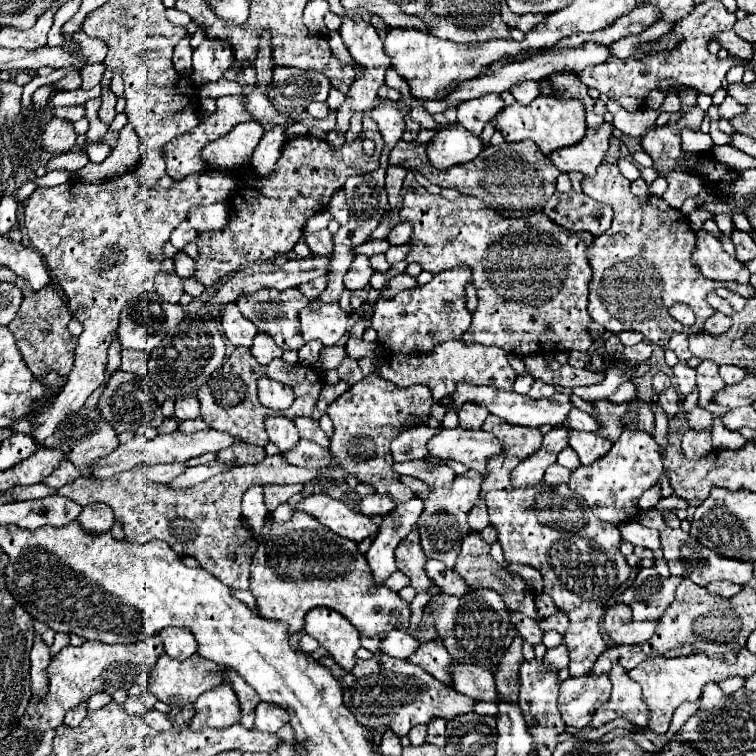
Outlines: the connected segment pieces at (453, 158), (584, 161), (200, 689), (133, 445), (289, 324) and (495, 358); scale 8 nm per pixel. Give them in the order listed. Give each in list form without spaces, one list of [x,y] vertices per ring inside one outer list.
[[[455,124],[439,128],[439,132],[427,142],[427,158],[433,168],[447,170],[451,166],[475,160],[481,148],[481,138],[473,136],[463,126]]]
[[[603,122],[597,128],[587,128],[587,136],[579,140],[579,144],[571,148],[559,148],[547,158],[561,170],[561,172],[581,172],[585,176],[593,176],[597,166],[603,162],[607,148],[609,148],[609,138],[611,138],[613,126]]]
[[[163,654],[159,658],[159,662],[155,664],[151,678],[147,680],[147,690],[153,692],[161,702],[167,702],[171,706],[183,708],[183,704],[193,704],[203,692],[219,686],[225,682],[223,672],[215,672],[215,664],[211,664],[211,660],[203,660],[199,654],[187,658],[187,660],[173,660],[167,654]]]
[[[203,430],[203,432],[195,432],[195,434],[183,434],[183,432],[173,432],[173,434],[159,434],[151,440],[147,440],[145,436],[139,436],[135,434],[129,442],[125,444],[119,444],[117,450],[113,450],[109,456],[101,458],[95,462],[95,466],[91,468],[91,476],[93,478],[109,478],[121,470],[131,470],[139,464],[171,464],[171,462],[187,462],[191,458],[197,458],[201,454],[207,454],[207,452],[221,452],[223,448],[229,448],[231,444],[237,444],[237,442],[243,442],[239,440],[237,436],[231,436],[227,432],[217,432],[217,430]]]
[[[297,287],[281,292],[275,289],[272,290],[272,288],[261,288],[258,291],[259,297],[264,293],[264,296],[272,298],[269,302],[249,302],[247,298],[237,300],[237,306],[243,312],[243,316],[247,316],[261,332],[273,336],[273,340],[277,342],[277,346],[281,350],[299,350],[305,344],[305,341],[299,334],[299,320],[297,320],[297,317],[299,319],[301,309],[311,304],[311,298],[302,295]]]
[[[445,340],[437,344],[429,356],[413,356],[401,354],[383,362],[377,374],[397,386],[413,386],[423,384],[431,390],[435,400],[447,398],[457,382],[467,382],[475,386],[495,386],[503,390],[511,390],[515,380],[515,370],[507,362],[507,354],[499,346],[483,346],[483,344],[467,344],[465,340]]]

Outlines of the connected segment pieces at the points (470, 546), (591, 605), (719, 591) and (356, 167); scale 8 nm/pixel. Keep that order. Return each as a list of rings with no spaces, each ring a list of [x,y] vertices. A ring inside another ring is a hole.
[[[469,532],[461,543],[461,552],[459,552],[459,558],[457,558],[457,564],[455,564],[455,572],[459,576],[463,576],[471,588],[491,588],[491,590],[499,592],[503,596],[503,600],[505,600],[505,604],[507,604],[509,610],[517,610],[517,612],[523,612],[523,614],[527,614],[531,618],[537,618],[537,614],[535,614],[535,602],[533,602],[533,596],[529,592],[527,582],[519,574],[505,572],[491,558],[489,550],[491,550],[491,546],[487,542],[483,542],[483,538],[477,532]]]
[[[487,416],[487,420],[483,422],[481,430],[491,432],[501,444],[503,444],[503,454],[501,456],[493,456],[491,462],[487,462],[487,472],[483,476],[483,484],[481,484],[481,498],[485,498],[487,504],[487,512],[489,512],[489,524],[497,530],[499,534],[499,542],[503,546],[505,558],[507,562],[513,564],[527,564],[533,566],[541,572],[543,582],[545,582],[545,594],[549,594],[557,608],[563,608],[567,612],[569,618],[569,628],[565,634],[565,644],[569,648],[569,674],[573,678],[587,674],[599,652],[607,650],[607,644],[599,632],[601,620],[603,620],[603,612],[607,610],[607,602],[609,598],[621,588],[621,584],[627,582],[631,568],[625,560],[625,556],[619,552],[619,544],[621,544],[621,534],[617,530],[615,524],[607,524],[601,522],[591,508],[587,508],[587,504],[575,496],[575,492],[571,492],[571,488],[567,484],[547,484],[547,482],[539,482],[539,484],[529,484],[527,488],[513,488],[511,486],[511,470],[523,462],[527,456],[535,454],[541,448],[543,442],[543,434],[537,428],[523,428],[523,426],[513,426],[513,424],[505,424],[501,418],[497,416]]]
[[[711,582],[707,586],[707,590],[711,594],[717,594],[717,596],[723,596],[723,598],[731,598],[735,596],[743,586],[737,586],[737,584],[731,584],[731,582]]]
[[[365,114],[361,134],[353,142],[345,142],[341,148],[331,148],[325,142],[317,142],[317,138],[309,134],[287,138],[281,148],[277,166],[269,178],[251,174],[251,164],[241,164],[239,168],[225,170],[235,178],[235,182],[239,182],[235,184],[235,192],[231,192],[231,200],[227,200],[231,216],[223,232],[203,232],[195,238],[195,244],[199,248],[199,254],[193,258],[195,280],[199,280],[205,288],[211,288],[223,276],[239,272],[239,266],[257,260],[273,260],[277,254],[291,252],[303,234],[307,218],[323,212],[333,192],[339,190],[349,176],[361,176],[379,168],[381,148],[381,132],[375,126],[375,120]],[[365,138],[375,142],[373,154],[365,154],[361,144]]]

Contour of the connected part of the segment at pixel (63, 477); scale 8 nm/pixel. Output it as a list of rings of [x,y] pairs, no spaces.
[[[65,458],[65,460],[59,462],[59,466],[53,470],[53,474],[49,474],[49,476],[43,480],[43,484],[51,486],[51,488],[61,488],[61,486],[69,484],[71,480],[77,480],[79,476],[81,476],[81,472]]]

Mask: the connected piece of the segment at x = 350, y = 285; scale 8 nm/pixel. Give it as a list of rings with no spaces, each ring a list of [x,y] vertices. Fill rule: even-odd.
[[[355,256],[355,260],[351,262],[351,268],[347,270],[343,282],[347,290],[361,290],[369,284],[369,278],[373,276],[371,264],[367,256]]]

